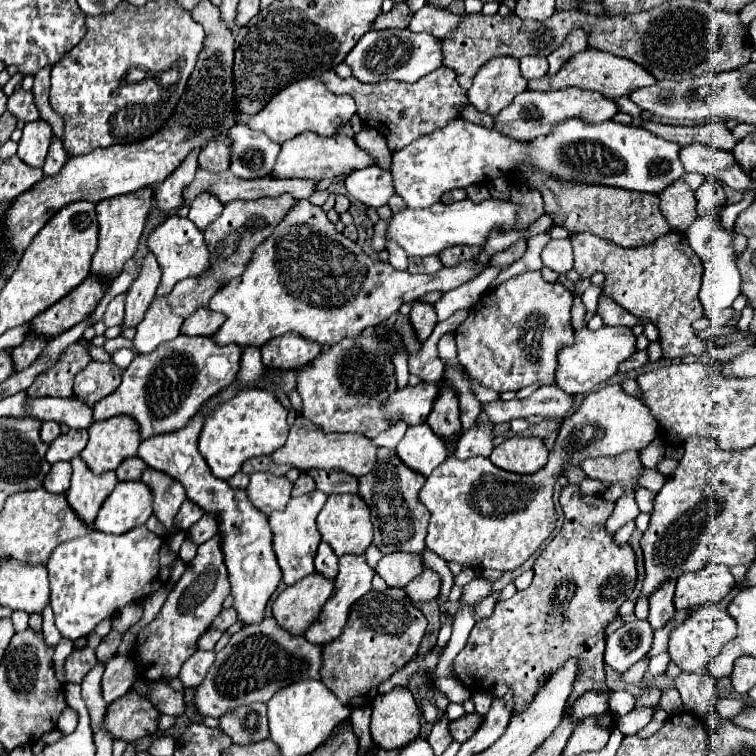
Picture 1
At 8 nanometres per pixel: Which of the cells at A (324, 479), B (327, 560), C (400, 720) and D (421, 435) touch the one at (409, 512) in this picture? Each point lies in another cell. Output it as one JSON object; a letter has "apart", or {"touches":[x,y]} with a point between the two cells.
{"A":{"touches":[357,484]},"B":"apart","C":"apart","D":{"touches":[407,465]}}

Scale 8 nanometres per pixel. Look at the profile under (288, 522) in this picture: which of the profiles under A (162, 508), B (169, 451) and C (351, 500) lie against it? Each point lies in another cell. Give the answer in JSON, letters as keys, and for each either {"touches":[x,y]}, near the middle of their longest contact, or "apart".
{"A":"apart","B":{"touches":[273,549]},"C":{"touches":[316,518]}}

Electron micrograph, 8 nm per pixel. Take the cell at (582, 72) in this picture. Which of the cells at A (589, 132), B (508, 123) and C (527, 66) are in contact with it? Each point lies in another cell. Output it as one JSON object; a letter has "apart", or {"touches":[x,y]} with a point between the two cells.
{"A":"apart","B":{"touches":[569,87]},"C":{"touches":[537,77]}}

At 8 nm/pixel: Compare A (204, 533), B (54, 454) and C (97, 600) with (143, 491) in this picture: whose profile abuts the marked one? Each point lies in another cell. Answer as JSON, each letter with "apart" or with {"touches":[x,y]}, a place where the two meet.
{"A":"apart","B":"apart","C":{"touches":[118,533]}}

